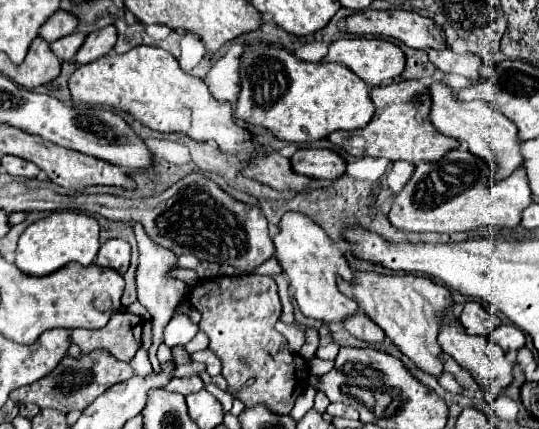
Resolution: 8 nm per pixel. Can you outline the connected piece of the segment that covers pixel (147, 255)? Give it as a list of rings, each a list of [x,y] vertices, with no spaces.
[[[131,222],[131,226],[133,226],[133,232],[137,236],[137,244],[139,244],[139,266],[137,266],[137,274],[135,274],[137,300],[149,310],[149,314],[153,318],[153,346],[149,350],[149,360],[153,364],[153,370],[157,372],[159,370],[159,360],[155,358],[155,352],[157,352],[157,346],[163,342],[163,328],[165,328],[165,324],[171,320],[173,310],[183,300],[185,282],[181,282],[177,278],[171,278],[171,272],[177,268],[175,266],[177,256],[169,248],[163,248],[159,244],[155,244],[149,238],[149,234],[145,232],[145,228],[143,228],[141,222]]]

